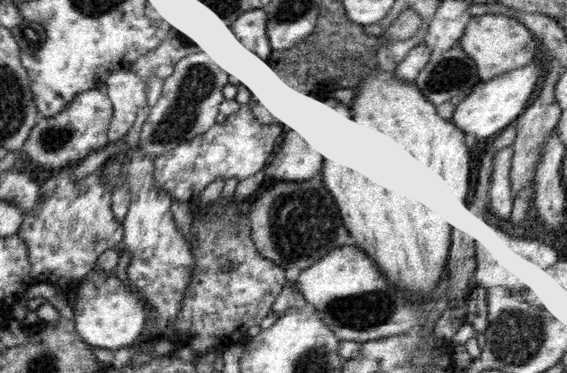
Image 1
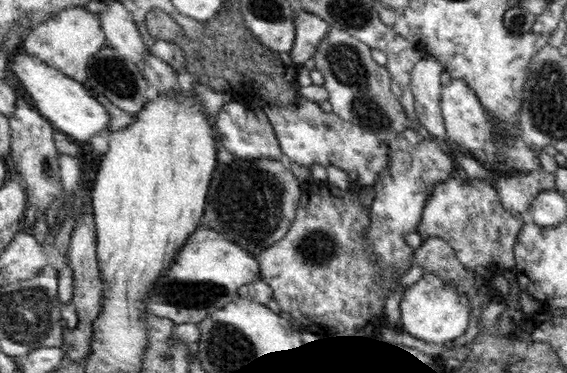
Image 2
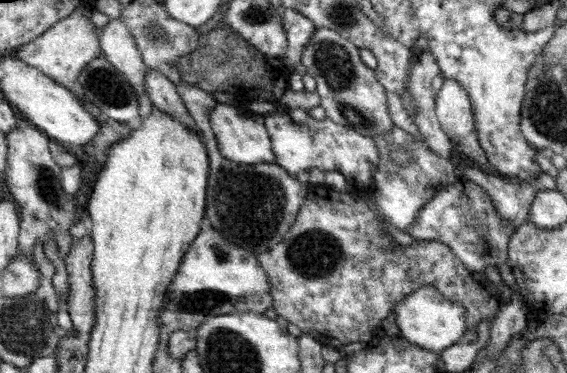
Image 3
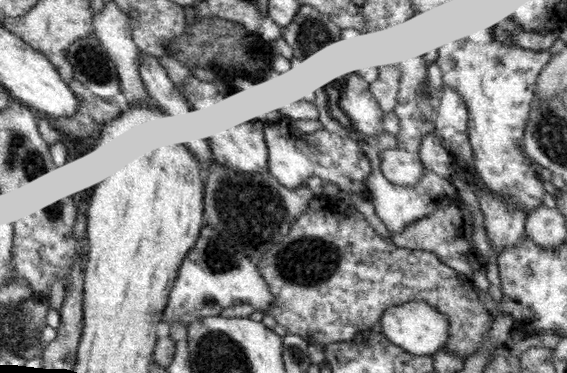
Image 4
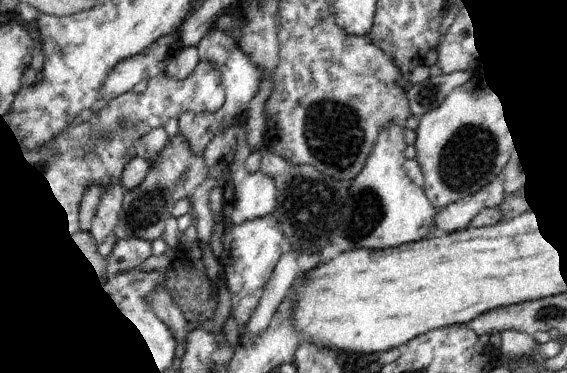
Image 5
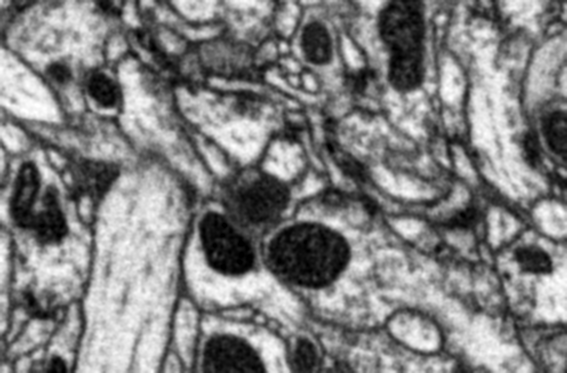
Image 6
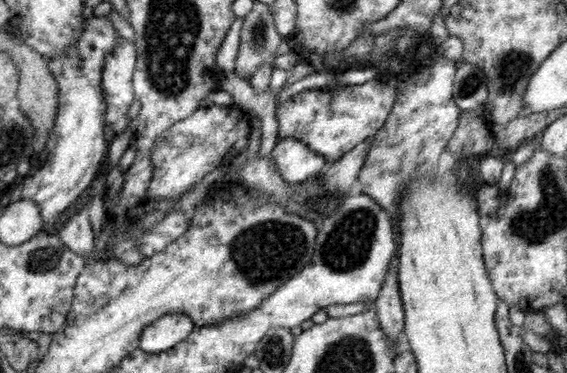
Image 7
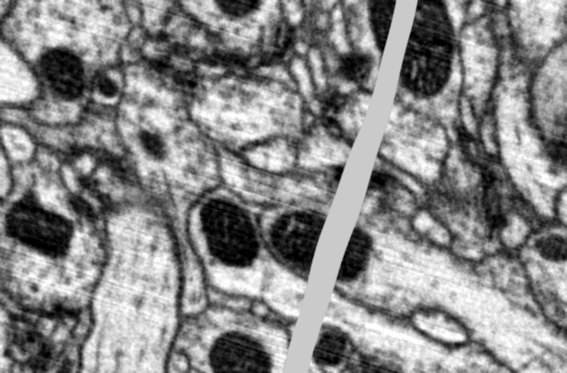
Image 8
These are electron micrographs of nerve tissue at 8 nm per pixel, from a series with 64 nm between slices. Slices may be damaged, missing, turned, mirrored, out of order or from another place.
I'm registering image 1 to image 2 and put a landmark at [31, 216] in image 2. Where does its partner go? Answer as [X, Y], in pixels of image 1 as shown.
[529, 220]

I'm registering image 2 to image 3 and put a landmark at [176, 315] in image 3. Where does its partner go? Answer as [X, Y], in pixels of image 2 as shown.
[175, 307]

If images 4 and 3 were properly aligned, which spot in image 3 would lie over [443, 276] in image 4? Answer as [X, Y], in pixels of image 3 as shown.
[450, 267]

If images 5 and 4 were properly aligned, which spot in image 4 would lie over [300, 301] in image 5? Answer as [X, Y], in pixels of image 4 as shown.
[171, 158]

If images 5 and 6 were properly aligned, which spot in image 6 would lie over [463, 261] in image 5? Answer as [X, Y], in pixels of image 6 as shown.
[141, 318]

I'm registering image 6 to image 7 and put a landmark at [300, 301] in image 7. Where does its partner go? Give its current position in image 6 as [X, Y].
[276, 304]

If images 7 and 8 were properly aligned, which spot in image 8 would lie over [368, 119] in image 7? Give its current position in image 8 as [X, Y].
[207, 114]

